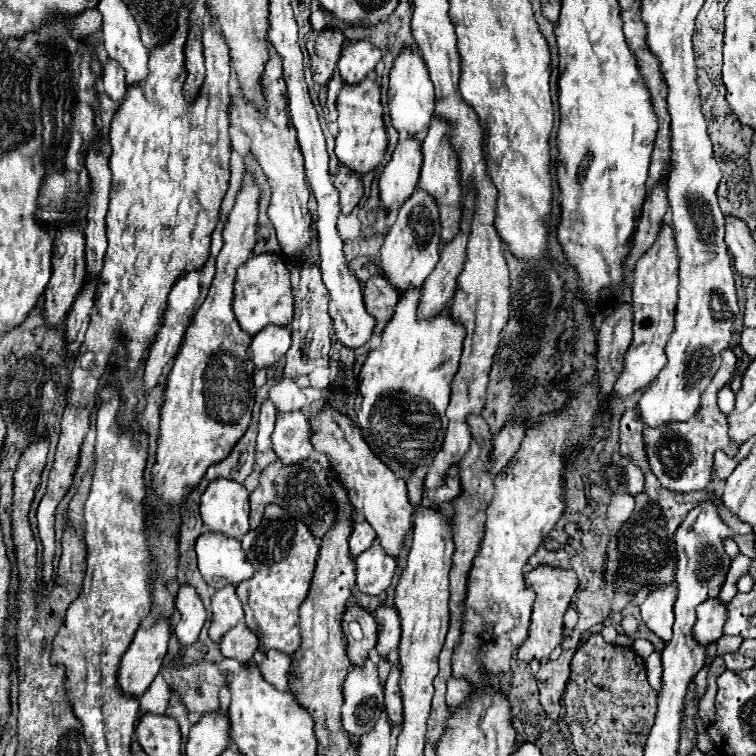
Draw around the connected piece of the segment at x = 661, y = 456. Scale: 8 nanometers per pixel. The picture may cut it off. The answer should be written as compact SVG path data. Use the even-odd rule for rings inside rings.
M731 350L721 352L721 368L713 376L709 388L701 392L701 404L697 410L697 416L687 422L673 422L665 424L661 428L649 428L645 426L643 440L645 440L645 454L649 460L651 472L657 476L663 488L669 488L671 492L693 492L693 490L705 490L711 480L711 466L713 466L713 454L722 450L730 458L733 458L740 446L733 444L727 436L727 420L725 414L717 406L717 392L729 384L733 370L735 370L737 358Z

